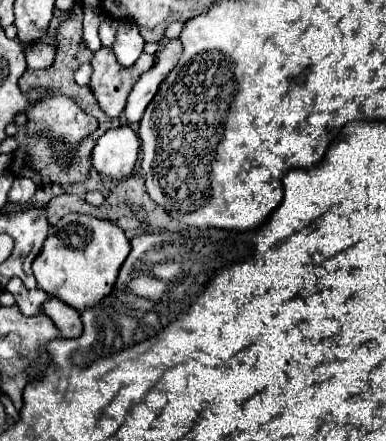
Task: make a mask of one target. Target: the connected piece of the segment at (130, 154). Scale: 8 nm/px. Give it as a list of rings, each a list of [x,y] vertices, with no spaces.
[[[131,126],[109,130],[93,150],[93,168],[99,174],[121,180],[131,176],[139,156],[139,138]]]

